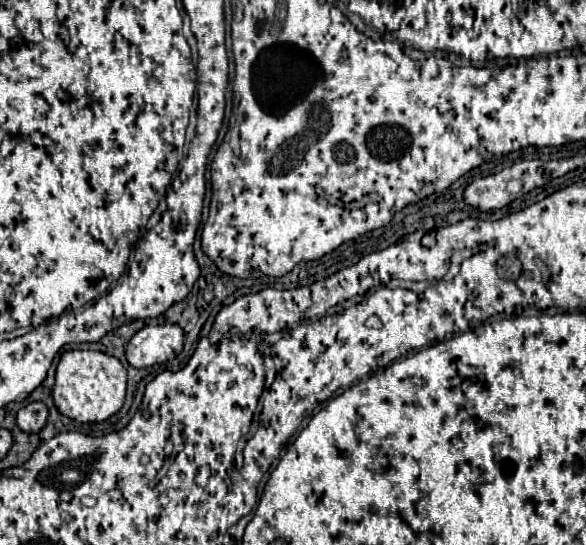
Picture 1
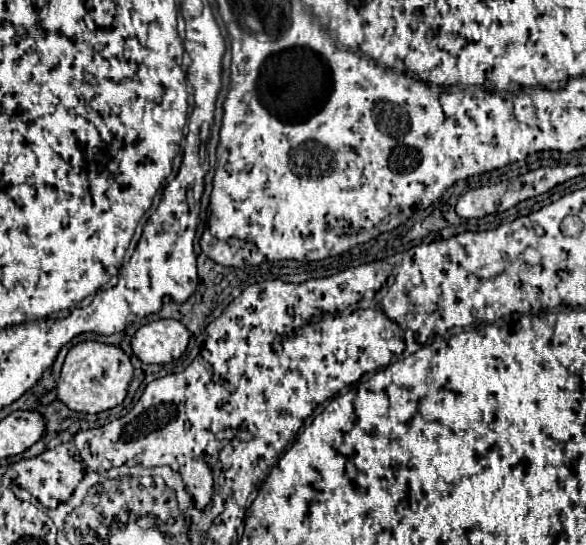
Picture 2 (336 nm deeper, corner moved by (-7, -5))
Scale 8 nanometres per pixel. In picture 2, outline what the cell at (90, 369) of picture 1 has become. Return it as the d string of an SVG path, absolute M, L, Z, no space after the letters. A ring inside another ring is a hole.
M83 341L73 345L65 357L61 379L57 383L57 399L79 413L101 413L123 403L131 379L133 367L123 349L97 341Z

